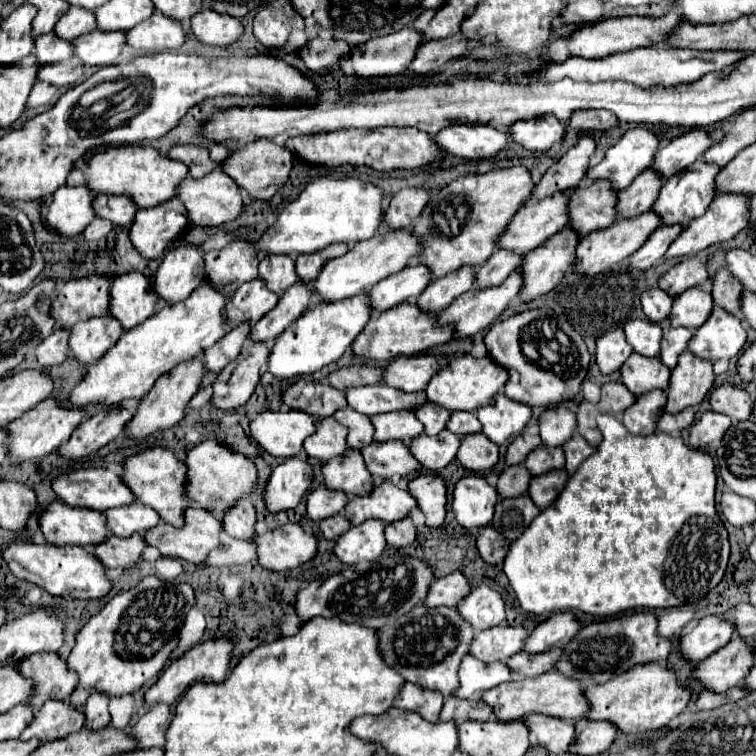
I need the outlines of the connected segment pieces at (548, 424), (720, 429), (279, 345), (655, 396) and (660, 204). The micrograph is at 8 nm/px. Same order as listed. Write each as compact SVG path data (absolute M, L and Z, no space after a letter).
M563 406L545 408L539 416L541 440L547 446L561 446L563 442L567 442L575 432L575 426L577 426L575 414Z
M713 410L703 412L701 418L695 420L689 428L689 444L693 448L703 448L715 442L717 438L721 438L721 434L725 434L729 426L731 426L731 420L725 414L717 414Z
M361 292L353 298L343 298L337 302L319 302L313 308L305 310L293 326L283 330L271 348L269 356L269 372L279 380L293 380L301 374L311 374L337 362L345 350L353 344L353 338L365 328L373 314L373 306L369 302L369 294Z
M649 390L641 394L633 406L623 412L623 424L631 434L649 436L655 432L655 422L665 406L665 392L663 390Z
M699 158L691 168L683 170L679 178L677 178L677 174L667 178L657 202L653 204L653 212L657 212L661 216L663 224L689 224L693 218L705 214L705 210L717 196L715 176L719 174L719 170L721 170L719 166L703 162L703 158Z

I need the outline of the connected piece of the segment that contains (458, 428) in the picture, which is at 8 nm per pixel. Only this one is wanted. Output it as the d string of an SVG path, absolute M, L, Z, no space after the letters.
M455 410L455 412L451 412L447 428L451 432L459 434L459 436L481 432L481 424L479 424L475 412L467 412L467 410Z

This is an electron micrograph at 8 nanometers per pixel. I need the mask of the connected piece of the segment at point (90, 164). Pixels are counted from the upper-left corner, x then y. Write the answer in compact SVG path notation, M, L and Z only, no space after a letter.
M113 146L87 158L81 172L93 194L125 194L139 208L149 208L177 196L177 184L187 176L187 166L161 156L149 146Z

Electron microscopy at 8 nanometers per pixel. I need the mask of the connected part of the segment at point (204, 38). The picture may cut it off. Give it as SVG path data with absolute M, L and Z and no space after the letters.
M203 10L191 18L191 32L205 44L227 46L241 38L243 22L229 14L219 14L215 10Z

